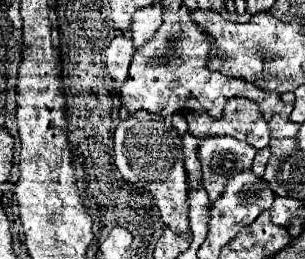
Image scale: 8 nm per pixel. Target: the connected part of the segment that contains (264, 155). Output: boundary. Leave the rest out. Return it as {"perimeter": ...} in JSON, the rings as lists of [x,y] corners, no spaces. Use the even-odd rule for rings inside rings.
{"perimeter":[[[264,147],[262,151],[256,153],[254,163],[252,163],[252,171],[256,173],[256,177],[262,177],[262,175],[264,175],[264,167],[266,167],[268,157],[270,157],[270,149],[268,149],[268,147]]]}

